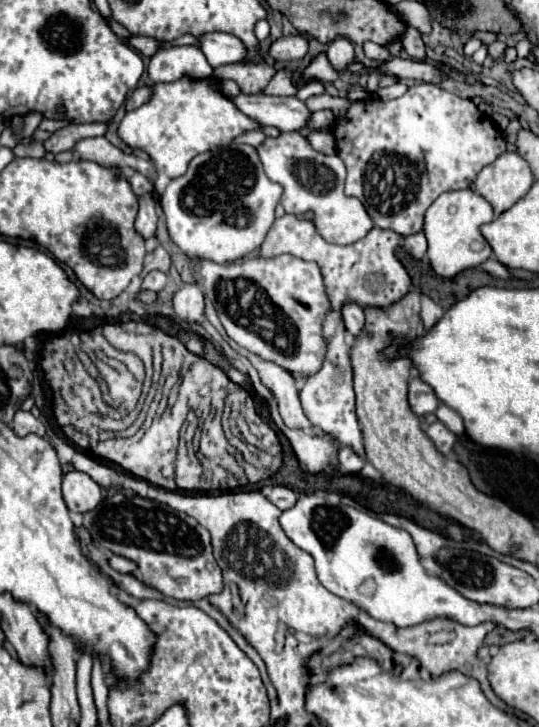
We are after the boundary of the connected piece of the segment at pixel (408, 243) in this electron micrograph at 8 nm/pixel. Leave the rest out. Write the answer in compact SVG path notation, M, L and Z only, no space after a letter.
M417 232L417 234L411 234L405 238L403 242L405 250L415 256L415 258L423 258L425 252L427 252L427 240L425 240L425 234L423 232Z

